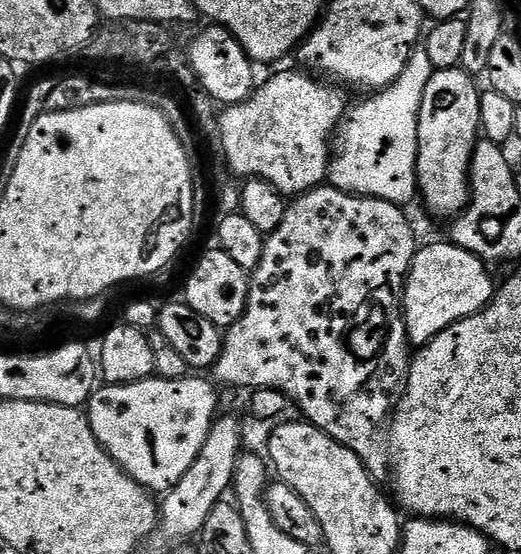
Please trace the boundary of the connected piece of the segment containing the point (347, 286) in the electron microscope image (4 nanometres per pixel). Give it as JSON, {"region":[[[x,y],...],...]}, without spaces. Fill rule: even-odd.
{"region":[[[322,184],[305,194],[296,195],[286,205],[283,224],[275,228],[265,239],[263,256],[259,264],[251,272],[249,280],[249,295],[247,308],[235,324],[224,331],[219,360],[211,368],[211,378],[214,383],[222,382],[225,386],[242,386],[246,392],[254,390],[278,390],[285,395],[290,403],[301,409],[300,417],[311,423],[315,428],[327,432],[339,444],[351,448],[355,456],[361,458],[361,463],[367,468],[374,482],[381,484],[391,474],[391,454],[387,449],[387,442],[381,439],[381,429],[386,429],[391,415],[395,410],[395,403],[399,392],[405,389],[405,379],[409,377],[409,363],[411,361],[411,343],[405,335],[405,316],[403,313],[403,291],[405,277],[413,264],[413,256],[419,249],[419,241],[413,235],[413,226],[409,223],[406,211],[402,207],[391,204],[387,200],[378,198],[359,198],[355,194],[344,194],[334,186]]]}

